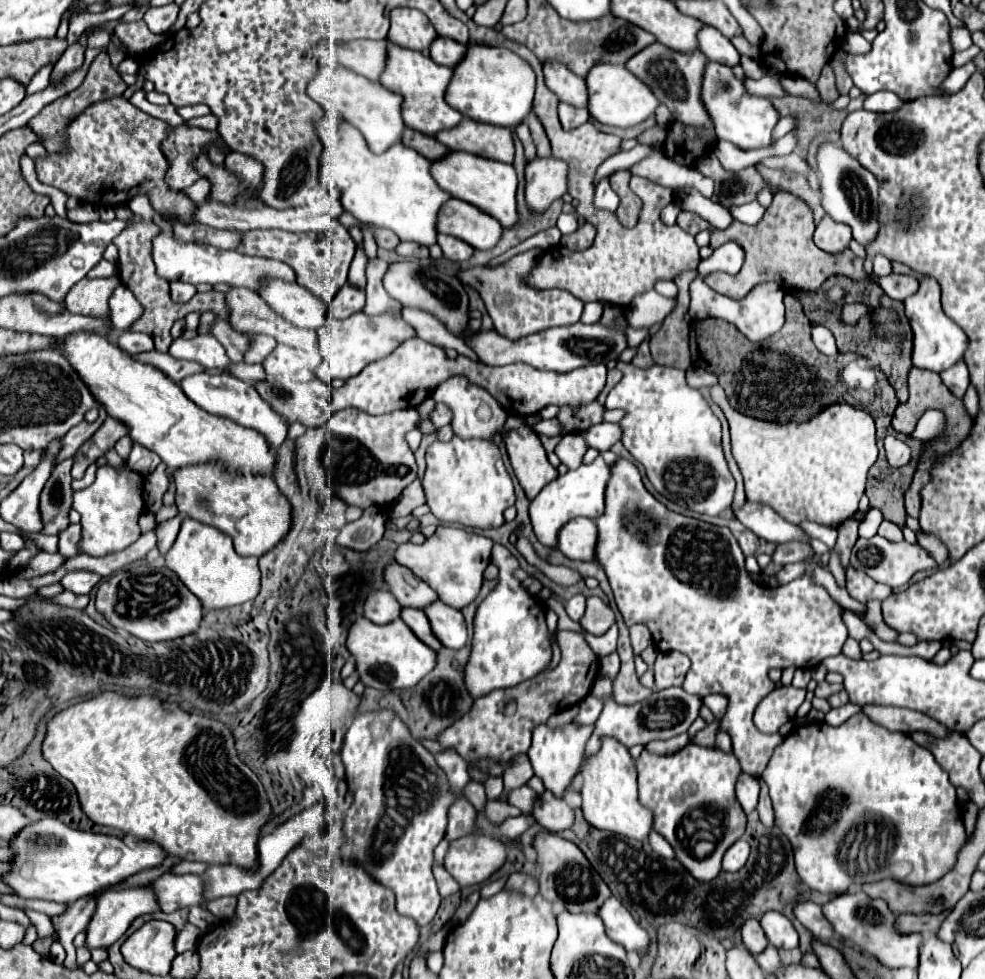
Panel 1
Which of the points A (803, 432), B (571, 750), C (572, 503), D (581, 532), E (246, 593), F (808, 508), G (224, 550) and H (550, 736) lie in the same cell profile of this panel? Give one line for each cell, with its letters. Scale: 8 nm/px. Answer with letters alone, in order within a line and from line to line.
A F
B H
C
D
E G

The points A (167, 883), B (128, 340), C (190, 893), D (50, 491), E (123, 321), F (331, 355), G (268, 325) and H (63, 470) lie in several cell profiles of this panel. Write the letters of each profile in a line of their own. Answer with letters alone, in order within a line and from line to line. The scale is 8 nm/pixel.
A C
B
D H
E
F
G

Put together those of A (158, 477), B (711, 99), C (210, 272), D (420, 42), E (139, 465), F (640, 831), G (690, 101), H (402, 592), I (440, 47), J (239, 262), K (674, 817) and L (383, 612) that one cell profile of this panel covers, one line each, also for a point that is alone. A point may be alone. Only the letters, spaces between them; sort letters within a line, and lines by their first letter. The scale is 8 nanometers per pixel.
A
B
C J
D
E
F
G
H
I
K
L

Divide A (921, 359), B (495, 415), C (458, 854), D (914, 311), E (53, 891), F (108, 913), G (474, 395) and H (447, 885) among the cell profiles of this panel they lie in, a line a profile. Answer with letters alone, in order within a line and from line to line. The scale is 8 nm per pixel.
A D
B G
C
E
F
H

